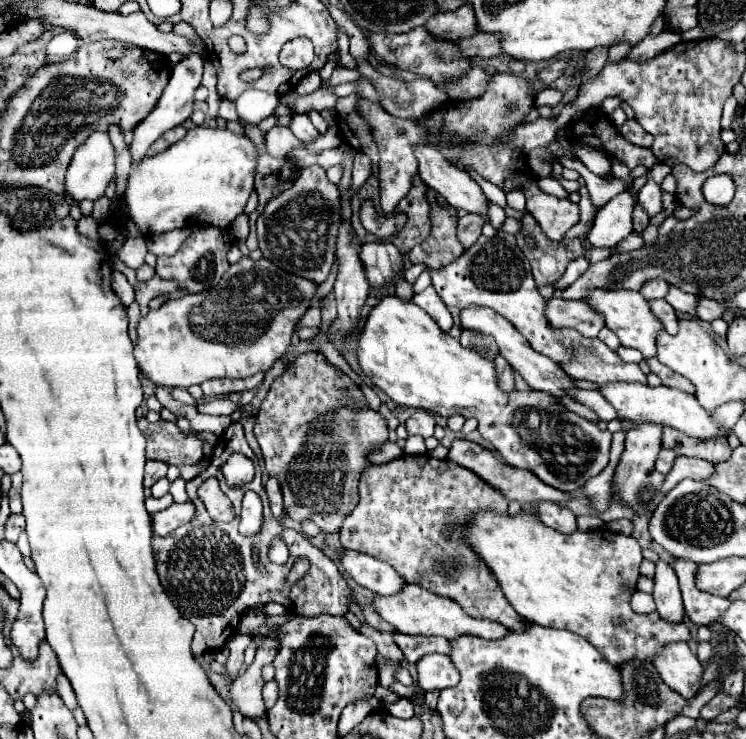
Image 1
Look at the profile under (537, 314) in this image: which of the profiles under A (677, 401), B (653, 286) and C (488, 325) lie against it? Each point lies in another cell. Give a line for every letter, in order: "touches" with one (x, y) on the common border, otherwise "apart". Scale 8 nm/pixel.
A: touches (624, 381)
B: apart
C: touches (522, 336)

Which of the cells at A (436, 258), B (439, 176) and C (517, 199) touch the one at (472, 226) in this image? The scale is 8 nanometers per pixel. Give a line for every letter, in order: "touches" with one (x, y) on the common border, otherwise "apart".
A: touches (456, 235)
B: touches (481, 218)
C: apart

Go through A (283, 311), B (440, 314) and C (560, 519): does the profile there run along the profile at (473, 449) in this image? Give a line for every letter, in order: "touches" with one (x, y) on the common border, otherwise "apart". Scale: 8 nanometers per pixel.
A: apart
B: apart
C: touches (551, 501)

